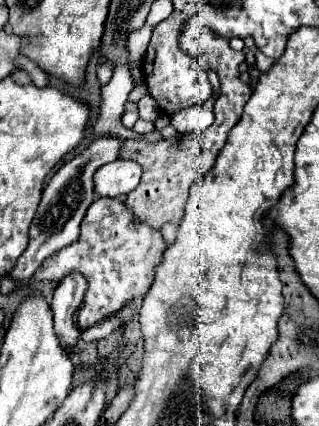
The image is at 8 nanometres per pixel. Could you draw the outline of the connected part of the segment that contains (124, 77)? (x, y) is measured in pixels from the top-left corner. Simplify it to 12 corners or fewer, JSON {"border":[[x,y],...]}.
{"border":[[128,61],[102,87],[96,135],[139,139],[120,123],[134,89]]}

